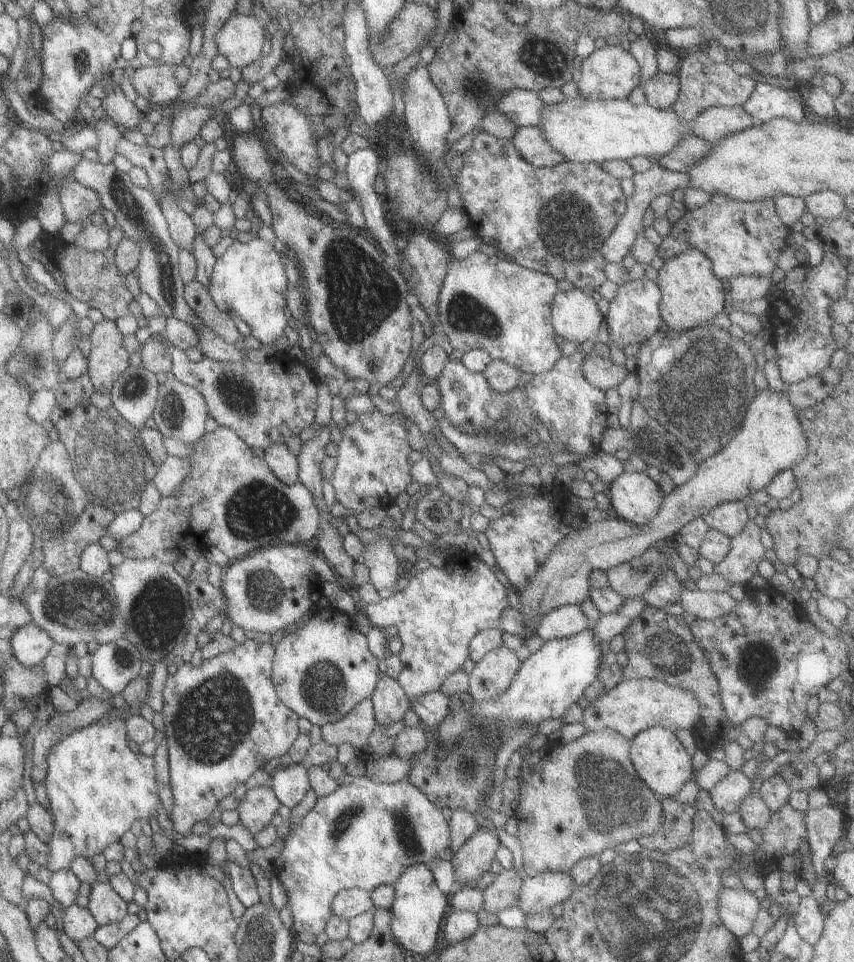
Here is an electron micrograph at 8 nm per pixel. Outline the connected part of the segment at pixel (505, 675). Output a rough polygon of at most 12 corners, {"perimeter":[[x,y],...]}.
{"perimeter":[[503,645],[486,652],[468,674],[473,701],[498,697],[519,665]]}

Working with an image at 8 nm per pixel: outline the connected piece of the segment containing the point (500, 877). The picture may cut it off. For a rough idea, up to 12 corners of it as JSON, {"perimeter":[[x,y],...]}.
{"perimeter":[[502,869],[482,889],[482,909],[515,905],[522,879]]}

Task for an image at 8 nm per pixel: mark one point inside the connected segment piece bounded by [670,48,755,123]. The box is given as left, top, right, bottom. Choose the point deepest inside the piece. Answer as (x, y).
(702, 83)

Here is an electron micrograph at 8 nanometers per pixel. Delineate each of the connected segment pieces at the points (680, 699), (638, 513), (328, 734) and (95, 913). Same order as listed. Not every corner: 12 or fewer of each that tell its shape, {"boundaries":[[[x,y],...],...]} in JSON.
{"boundaries":[[[622,678],[582,710],[586,731],[630,740],[661,726],[691,730],[690,690]],[[623,471],[605,489],[612,515],[647,524],[660,488],[644,472]],[[369,698],[343,718],[320,726],[323,742],[347,743],[355,758],[371,760],[367,738],[375,728]],[[107,881],[91,883],[86,907],[97,926],[127,914]]]}

